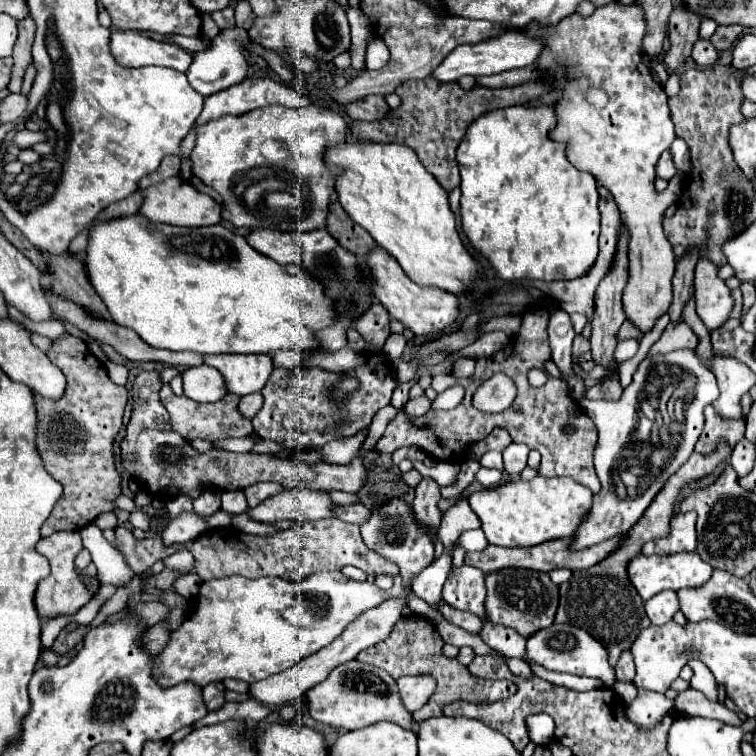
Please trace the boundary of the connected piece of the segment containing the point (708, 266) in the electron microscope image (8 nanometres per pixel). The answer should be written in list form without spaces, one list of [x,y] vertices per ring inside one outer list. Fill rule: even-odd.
[[[705,252],[701,254],[695,268],[695,298],[697,298],[697,314],[709,330],[719,328],[733,308],[729,288],[717,276],[717,266]]]

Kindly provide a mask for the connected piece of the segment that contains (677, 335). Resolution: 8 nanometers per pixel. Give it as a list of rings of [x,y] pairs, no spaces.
[[[669,322],[667,328],[663,330],[659,342],[653,344],[649,356],[667,354],[673,350],[683,350],[683,348],[695,350],[697,344],[699,344],[699,336],[691,330],[691,326],[687,322]]]

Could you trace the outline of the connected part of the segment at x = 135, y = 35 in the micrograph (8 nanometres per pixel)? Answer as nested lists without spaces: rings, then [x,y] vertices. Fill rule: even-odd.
[[[113,30],[111,34],[111,54],[121,66],[141,68],[141,66],[169,66],[185,72],[193,60],[193,54],[171,42],[157,42],[145,38],[139,32]]]

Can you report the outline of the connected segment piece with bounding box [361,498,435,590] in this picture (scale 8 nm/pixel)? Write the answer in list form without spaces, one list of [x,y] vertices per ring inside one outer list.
[[[389,498],[383,504],[375,506],[367,522],[361,524],[361,536],[369,550],[375,550],[383,558],[399,566],[399,574],[405,590],[411,590],[413,578],[419,576],[435,560],[435,542],[431,534],[427,534],[427,526],[423,526],[415,518],[415,512],[411,510],[411,506],[401,498]]]

